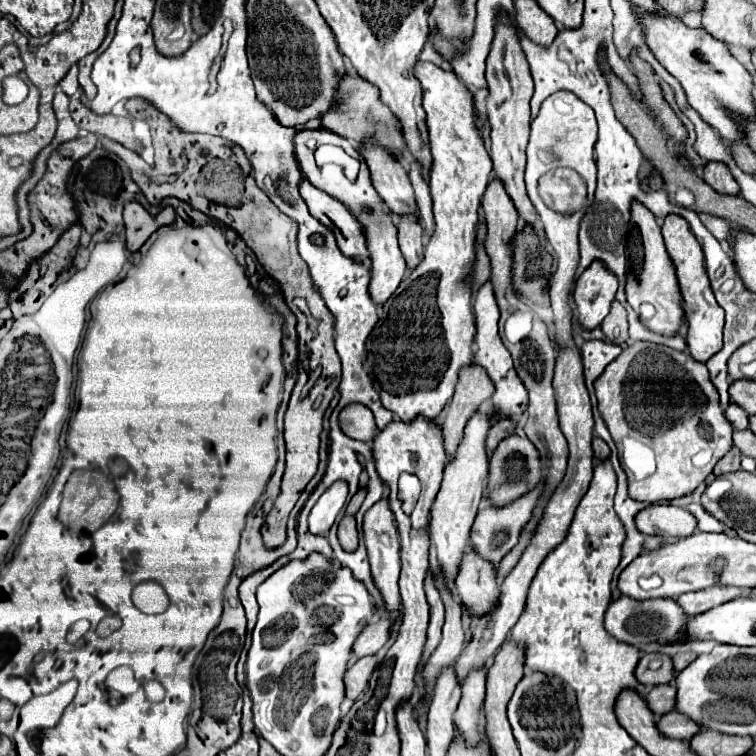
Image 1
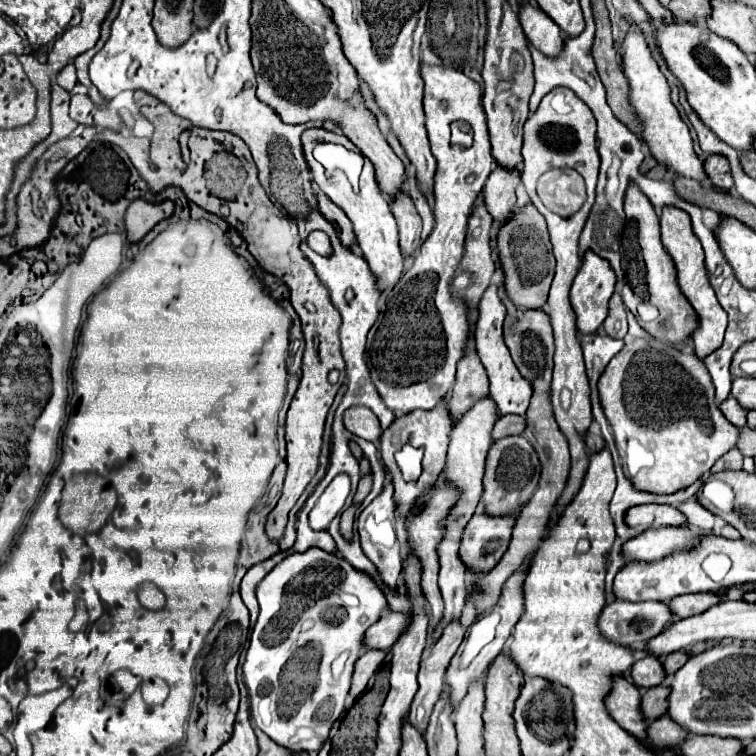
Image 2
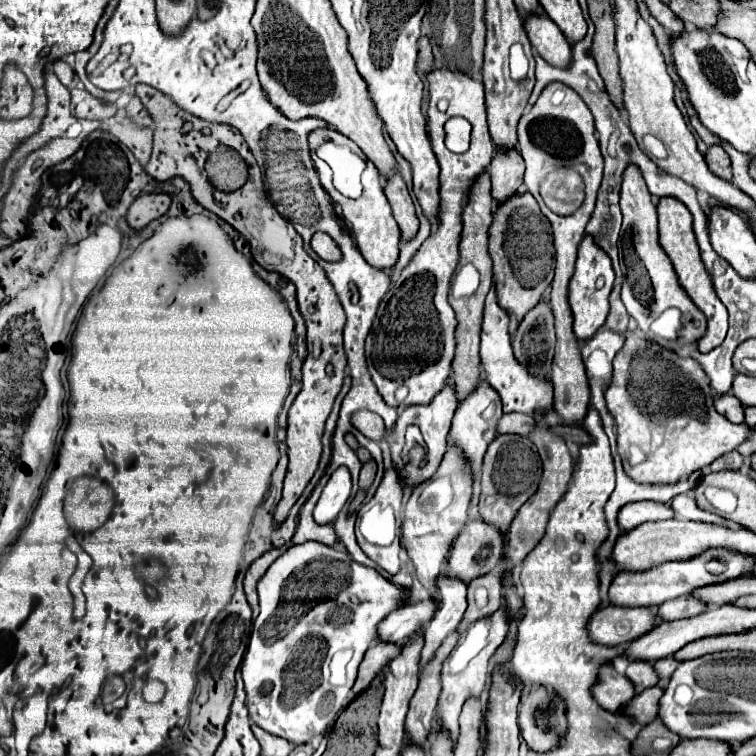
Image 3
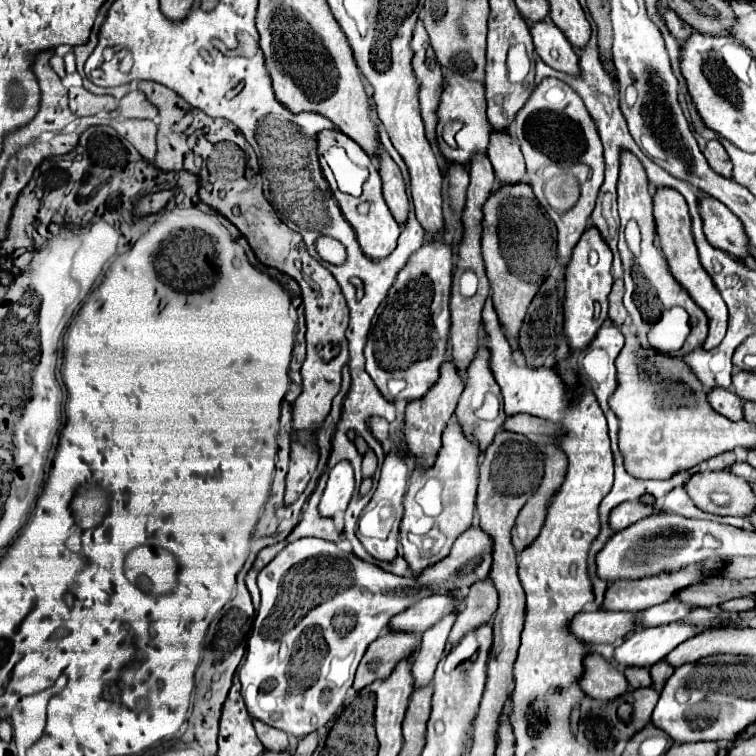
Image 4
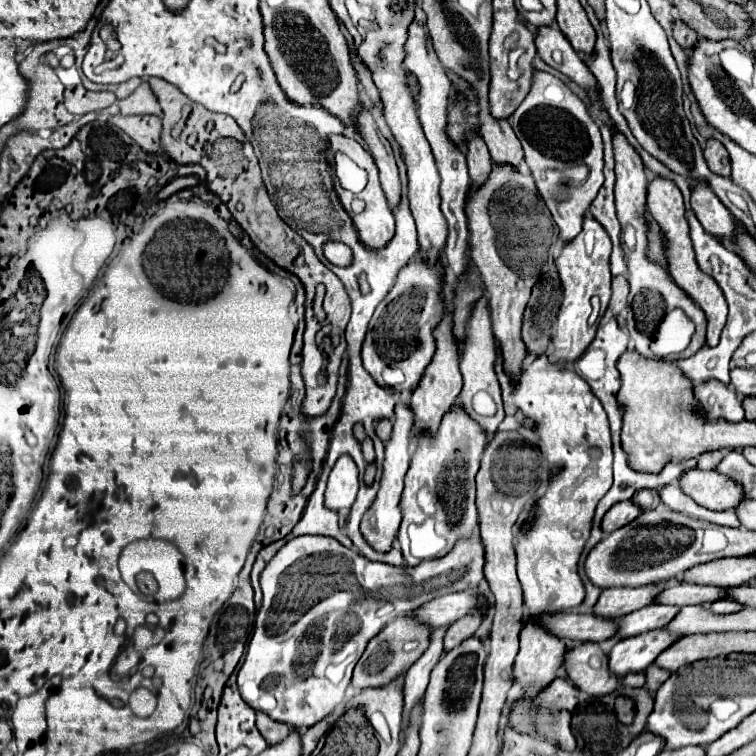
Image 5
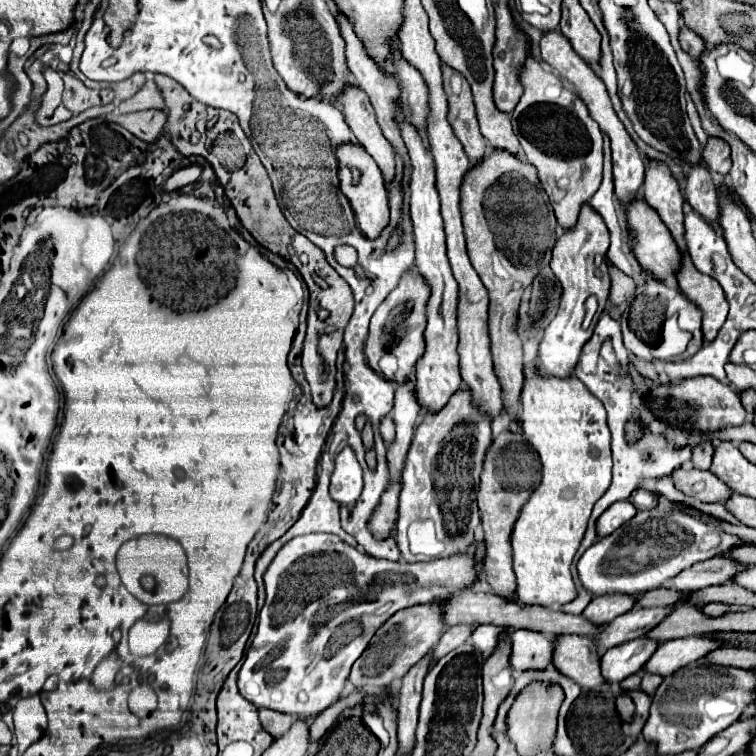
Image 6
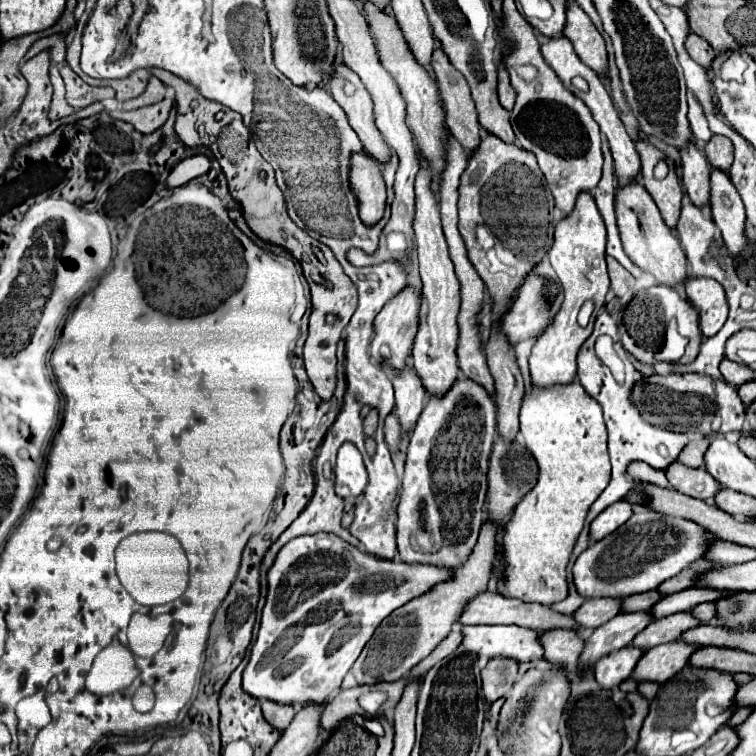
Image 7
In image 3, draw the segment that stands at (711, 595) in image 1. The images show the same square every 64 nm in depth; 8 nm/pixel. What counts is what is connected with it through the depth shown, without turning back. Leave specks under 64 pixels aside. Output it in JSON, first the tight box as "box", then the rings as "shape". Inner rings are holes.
{"box":[656,596,706,622],"shape":[[[680,596],[676,600],[668,600],[662,606],[658,606],[656,610],[656,618],[660,622],[668,622],[668,620],[678,620],[678,618],[690,618],[690,616],[698,616],[700,612],[704,612],[706,604],[692,598],[692,596]]]}

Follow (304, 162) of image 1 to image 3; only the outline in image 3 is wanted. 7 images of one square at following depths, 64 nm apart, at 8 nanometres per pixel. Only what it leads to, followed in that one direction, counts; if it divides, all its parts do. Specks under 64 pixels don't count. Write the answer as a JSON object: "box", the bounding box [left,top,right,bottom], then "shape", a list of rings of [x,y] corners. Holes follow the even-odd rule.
{"box":[308,128,400,268],"shape":[[[332,128],[314,130],[314,132],[310,132],[308,138],[310,138],[312,160],[314,160],[316,172],[318,172],[318,176],[320,176],[320,182],[324,184],[324,190],[330,194],[330,198],[340,206],[344,220],[346,220],[348,226],[352,228],[352,236],[354,236],[354,240],[356,240],[356,244],[358,244],[358,250],[362,252],[362,256],[366,258],[366,262],[372,264],[374,268],[388,268],[388,266],[392,268],[394,262],[396,262],[396,256],[398,256],[398,246],[400,246],[400,228],[398,228],[398,224],[396,224],[396,220],[394,220],[394,216],[392,216],[392,212],[390,212],[390,204],[388,204],[384,192],[382,192],[378,168],[376,168],[370,160],[367,160],[360,148],[352,142],[350,138],[346,138],[344,134],[332,130]],[[324,142],[334,142],[334,144],[340,144],[340,146],[348,146],[366,161],[366,172],[362,174],[364,192],[362,192],[362,196],[360,196],[358,200],[346,198],[346,196],[342,196],[342,194],[336,190],[336,186],[334,186],[334,182],[332,182],[332,170],[330,170],[330,166],[316,156],[316,148],[322,146]]]}

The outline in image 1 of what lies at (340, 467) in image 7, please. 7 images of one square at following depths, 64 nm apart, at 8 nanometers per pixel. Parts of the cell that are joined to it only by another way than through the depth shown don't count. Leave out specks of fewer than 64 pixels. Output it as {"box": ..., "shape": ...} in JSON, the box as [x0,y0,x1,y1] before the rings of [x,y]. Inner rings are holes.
{"box":[308,480,348,534],"shape":[[[336,480],[314,504],[310,516],[308,516],[308,526],[312,534],[326,534],[330,526],[334,524],[338,512],[344,508],[348,496],[348,484],[344,480]]]}

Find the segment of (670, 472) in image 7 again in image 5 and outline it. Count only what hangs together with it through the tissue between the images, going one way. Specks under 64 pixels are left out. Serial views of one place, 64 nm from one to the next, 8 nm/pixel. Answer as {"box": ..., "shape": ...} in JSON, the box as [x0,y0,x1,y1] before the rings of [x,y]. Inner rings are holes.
{"box":[680,468,744,510],"shape":[[[692,468],[684,472],[680,476],[680,488],[700,506],[706,506],[710,510],[730,510],[744,498],[740,484],[728,480],[726,476],[720,476],[714,470],[704,472]]]}

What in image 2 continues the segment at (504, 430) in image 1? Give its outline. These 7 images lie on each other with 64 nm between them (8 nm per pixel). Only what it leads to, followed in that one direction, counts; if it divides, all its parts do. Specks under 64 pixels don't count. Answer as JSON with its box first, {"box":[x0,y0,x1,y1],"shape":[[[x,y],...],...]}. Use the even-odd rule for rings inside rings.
{"box":[492,414,526,440],"shape":[[[506,414],[506,416],[500,416],[498,422],[494,424],[492,438],[498,440],[498,438],[510,436],[510,434],[524,434],[524,430],[526,430],[526,418],[524,416]]]}

